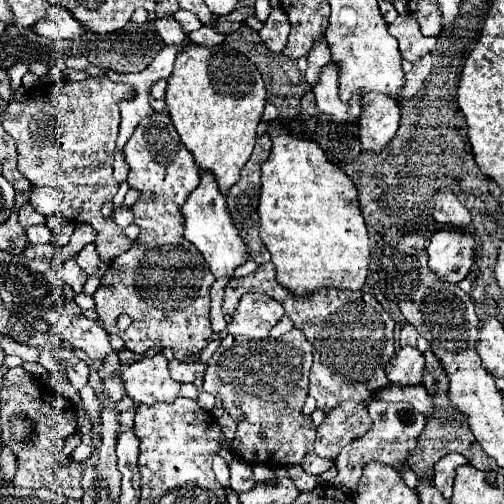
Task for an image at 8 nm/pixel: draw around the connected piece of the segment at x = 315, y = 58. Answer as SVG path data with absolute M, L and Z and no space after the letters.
M322 39L322 41L314 43L314 49L308 53L306 81L310 87L314 87L314 83L322 77L322 71L328 63L330 63L330 49L328 49L328 43Z

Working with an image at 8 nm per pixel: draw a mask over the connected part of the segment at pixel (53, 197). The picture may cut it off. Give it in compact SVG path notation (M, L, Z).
M34 187L32 195L30 195L30 205L44 217L56 215L60 201L62 201L62 193L58 189L50 189L50 187Z

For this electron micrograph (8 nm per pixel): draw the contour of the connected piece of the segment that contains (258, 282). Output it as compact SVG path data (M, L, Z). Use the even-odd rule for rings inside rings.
M266 263L260 265L252 275L232 279L226 285L222 303L224 313L232 316L241 296L249 291L266 293L282 303L286 317L290 317L294 327L302 329L306 339L312 343L314 365L310 371L308 395L316 399L318 409L324 413L330 413L342 401L356 401L368 407L374 401L374 395L378 395L382 387L390 385L386 365L390 359L394 359L394 321L370 293L322 289L312 295L298 297L280 287L274 265Z

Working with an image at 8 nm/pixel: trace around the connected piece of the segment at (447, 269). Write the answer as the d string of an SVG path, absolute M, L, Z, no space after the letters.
M440 229L428 245L428 267L446 283L462 281L474 255L474 239L460 229Z

